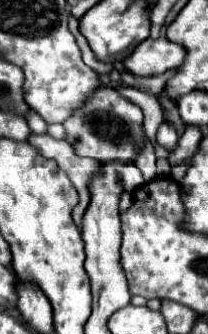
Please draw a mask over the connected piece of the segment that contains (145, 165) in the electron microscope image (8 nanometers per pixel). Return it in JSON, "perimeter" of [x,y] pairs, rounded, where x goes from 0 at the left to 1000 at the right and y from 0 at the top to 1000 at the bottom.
{"perimeter":[[[716,428],[697,434],[697,446],[707,446],[707,452],[659,470],[649,494],[678,506],[697,542],[716,542],[716,536],[745,536],[745,530],[755,530],[755,524],[745,524],[745,458],[736,458],[736,440],[726,440]]]}

